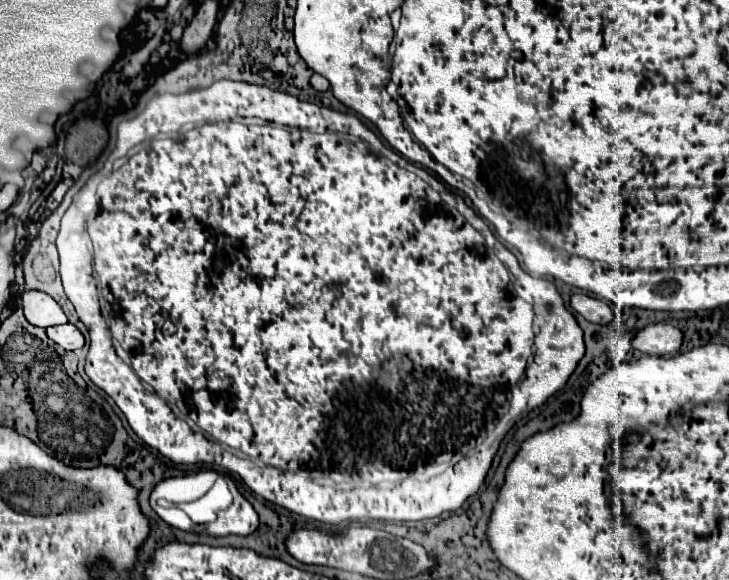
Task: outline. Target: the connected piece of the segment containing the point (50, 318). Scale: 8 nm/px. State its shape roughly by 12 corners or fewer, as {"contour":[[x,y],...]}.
{"contour":[[24,291],[22,309],[34,327],[48,329],[68,319],[42,291]]}

